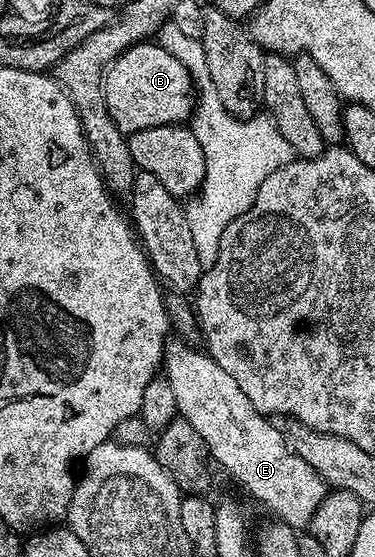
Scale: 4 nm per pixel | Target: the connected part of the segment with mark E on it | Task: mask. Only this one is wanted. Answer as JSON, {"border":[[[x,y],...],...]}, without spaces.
{"border":[[[182,339],[167,340],[164,354],[164,376],[176,395],[178,417],[196,427],[200,439],[204,439],[208,447],[211,458],[217,464],[219,461],[264,508],[271,509],[277,520],[289,525],[291,530],[305,530],[316,507],[320,507],[320,503],[326,498],[328,492],[326,480],[301,455],[290,448],[285,432],[281,428],[277,429],[267,414],[252,407],[248,395],[240,391],[240,383],[236,383],[236,379],[232,379],[232,375],[228,375],[228,371],[220,367],[220,363],[212,360],[209,353],[201,348],[189,349],[186,345],[189,344]]]}

